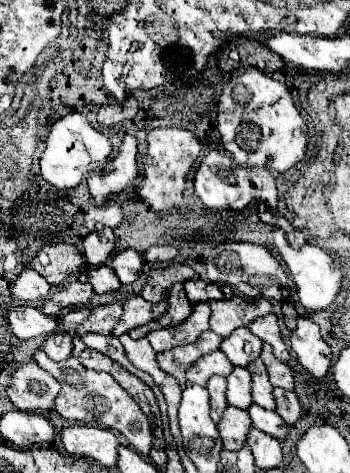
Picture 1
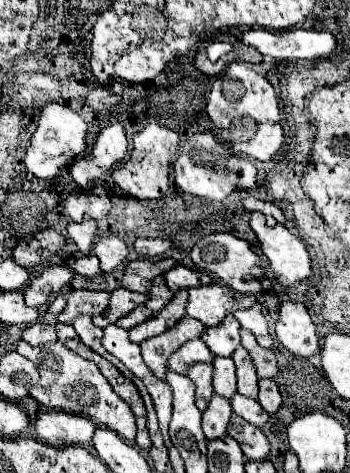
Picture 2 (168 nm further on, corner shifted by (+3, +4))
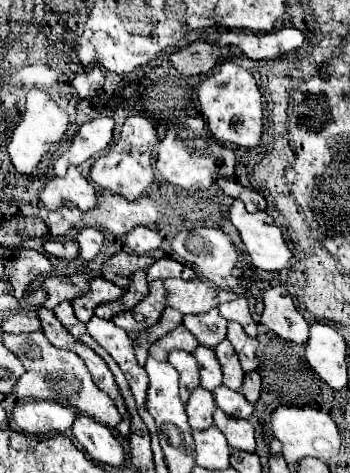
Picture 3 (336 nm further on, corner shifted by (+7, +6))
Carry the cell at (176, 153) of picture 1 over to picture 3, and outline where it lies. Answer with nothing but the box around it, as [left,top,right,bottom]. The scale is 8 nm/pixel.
[90,116,158,200]

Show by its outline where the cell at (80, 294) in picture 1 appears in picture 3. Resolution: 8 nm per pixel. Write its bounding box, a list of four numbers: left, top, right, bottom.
[8,248,54,300]

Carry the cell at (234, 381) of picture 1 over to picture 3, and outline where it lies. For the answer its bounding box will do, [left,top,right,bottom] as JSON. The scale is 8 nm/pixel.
[192,346,222,392]

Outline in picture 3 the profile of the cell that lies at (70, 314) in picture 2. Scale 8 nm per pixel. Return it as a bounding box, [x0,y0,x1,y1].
[42,274,88,310]

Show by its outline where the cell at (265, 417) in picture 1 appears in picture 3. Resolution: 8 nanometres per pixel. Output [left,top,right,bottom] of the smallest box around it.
[212,386,254,418]

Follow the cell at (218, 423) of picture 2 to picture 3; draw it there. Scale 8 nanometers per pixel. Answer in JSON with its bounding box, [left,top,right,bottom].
[186,386,216,430]

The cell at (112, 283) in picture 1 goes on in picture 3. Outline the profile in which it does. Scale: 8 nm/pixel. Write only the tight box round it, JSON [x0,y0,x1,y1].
[44,240,78,258]

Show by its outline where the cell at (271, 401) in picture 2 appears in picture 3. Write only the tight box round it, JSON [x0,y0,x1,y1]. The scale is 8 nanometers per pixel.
[242,370,260,402]

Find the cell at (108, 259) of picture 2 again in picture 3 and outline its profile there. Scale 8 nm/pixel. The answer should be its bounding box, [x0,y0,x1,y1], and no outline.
[76,228,104,260]

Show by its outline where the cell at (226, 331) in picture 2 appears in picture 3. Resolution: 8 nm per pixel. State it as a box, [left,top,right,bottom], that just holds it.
[182,308,226,348]

